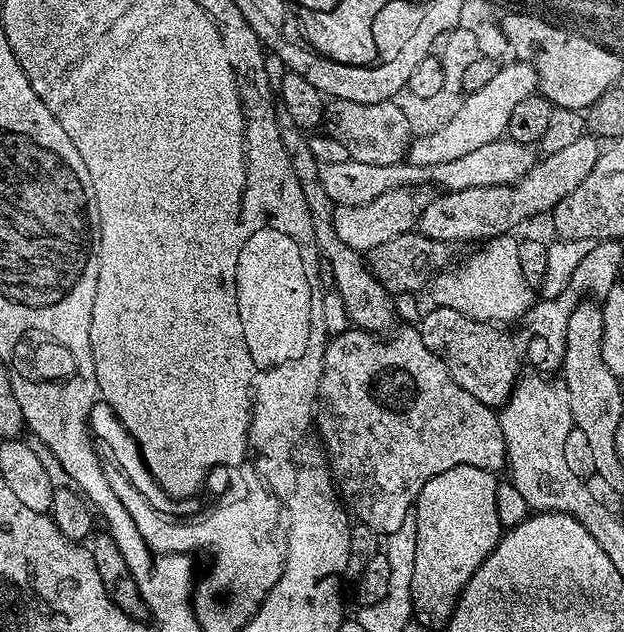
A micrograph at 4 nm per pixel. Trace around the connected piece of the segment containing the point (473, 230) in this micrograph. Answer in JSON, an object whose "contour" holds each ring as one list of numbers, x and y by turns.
{"contour":[[583,136,560,152,541,157,521,179,512,184,443,191,440,196,423,205,417,229,426,238,447,244,487,242,491,238,505,237,526,219,553,211,555,204,564,200,568,192,580,188,588,172,596,168,599,153,599,139]]}

